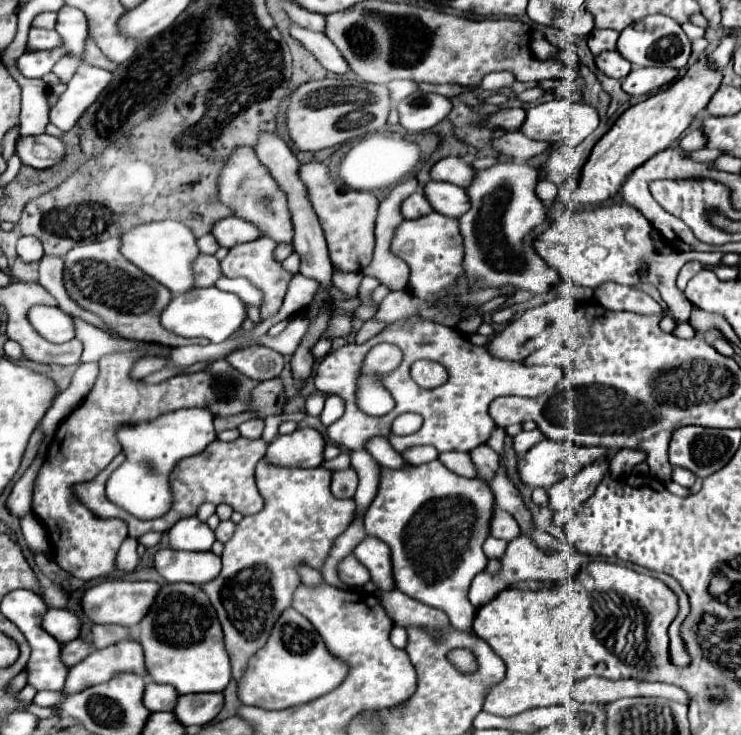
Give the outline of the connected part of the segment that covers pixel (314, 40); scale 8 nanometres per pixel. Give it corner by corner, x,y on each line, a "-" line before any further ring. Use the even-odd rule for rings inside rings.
295,23
289,25
289,35
299,41
313,57
317,57
317,61
327,69
327,71
333,71
333,73
345,73
349,69
349,65
343,61
341,53
335,49
335,45
321,33
315,33
315,31
309,31
309,29
303,29

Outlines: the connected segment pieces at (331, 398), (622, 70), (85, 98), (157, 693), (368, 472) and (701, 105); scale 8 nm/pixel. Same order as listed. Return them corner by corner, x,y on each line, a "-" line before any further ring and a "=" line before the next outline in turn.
327,395
325,397
325,409
321,413
321,423
325,427
329,427
331,423
335,423
341,415
345,413
345,401
339,395
=
617,51
601,53
599,57
595,57
595,63
607,77
613,77
613,79
623,79
631,71
631,63
623,59
=
81,63
81,67
67,84
66,91
50,109
49,121
61,131
73,129
81,115
97,101
101,91
111,83
111,77
111,71
=
149,683
143,695
143,703
149,711
173,711
177,705
179,693
171,685
159,685
159,683
=
355,451
351,453
351,467
357,471
359,477
359,487
355,493
357,513
365,513
379,489
381,465
367,451
=
703,57
699,59
699,63
691,65
687,73
679,81
675,81
669,89
629,107
591,149
589,159
581,169
579,187
573,193
575,203
579,203
579,207
599,205
615,197
623,181
635,167
643,165
643,161
647,161
661,149
671,147
671,143
677,141
677,137
681,137
681,133
691,125
691,121
707,107
709,99
719,89
719,85
721,85
721,73
709,69

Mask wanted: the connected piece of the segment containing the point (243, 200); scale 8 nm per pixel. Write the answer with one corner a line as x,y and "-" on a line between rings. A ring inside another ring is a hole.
239,147
227,159
219,179
219,199
235,213
235,217
243,217
255,223
265,237
271,237
277,243
293,241
293,225
287,209
287,197
283,197
283,191
279,189
279,185
273,181
269,171
257,159
255,151
251,151
249,147

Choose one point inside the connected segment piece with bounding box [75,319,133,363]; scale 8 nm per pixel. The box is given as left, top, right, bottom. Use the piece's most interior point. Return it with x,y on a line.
97,343

